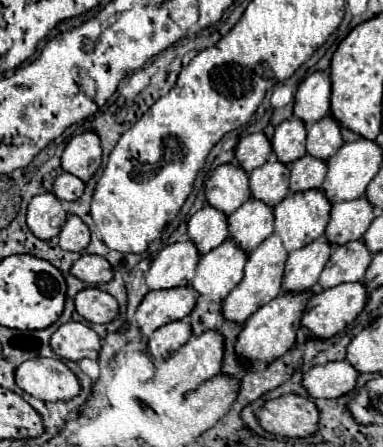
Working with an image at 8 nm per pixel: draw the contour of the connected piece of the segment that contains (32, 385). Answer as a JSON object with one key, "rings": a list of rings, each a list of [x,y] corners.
{"rings":[[[32,358],[16,370],[16,384],[38,400],[72,400],[80,392],[78,376],[60,358]]]}

